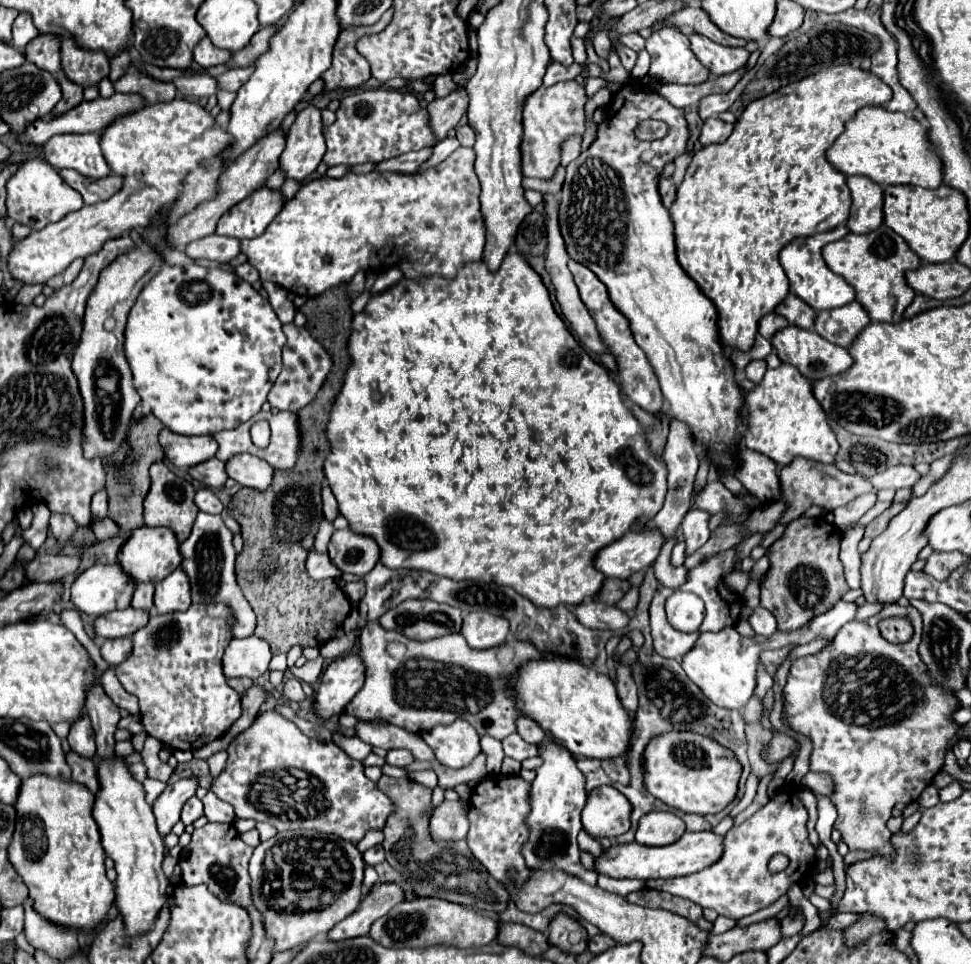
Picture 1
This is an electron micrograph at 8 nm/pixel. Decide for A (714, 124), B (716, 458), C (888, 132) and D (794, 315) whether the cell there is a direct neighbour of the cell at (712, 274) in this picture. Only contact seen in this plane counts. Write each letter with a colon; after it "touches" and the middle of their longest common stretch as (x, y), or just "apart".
A: touches (721, 142)
B: touches (695, 282)
C: touches (841, 134)
D: touches (780, 301)

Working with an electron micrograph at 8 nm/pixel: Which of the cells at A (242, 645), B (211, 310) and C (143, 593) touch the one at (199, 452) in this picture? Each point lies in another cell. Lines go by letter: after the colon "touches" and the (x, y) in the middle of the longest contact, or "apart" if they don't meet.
A: apart
B: touches (186, 435)
C: apart

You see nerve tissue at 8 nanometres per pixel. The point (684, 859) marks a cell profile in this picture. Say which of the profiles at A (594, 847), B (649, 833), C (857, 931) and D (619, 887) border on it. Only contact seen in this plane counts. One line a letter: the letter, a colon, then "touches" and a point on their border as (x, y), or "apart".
A: touches (601, 854)
B: touches (659, 845)
C: apart
D: touches (622, 878)

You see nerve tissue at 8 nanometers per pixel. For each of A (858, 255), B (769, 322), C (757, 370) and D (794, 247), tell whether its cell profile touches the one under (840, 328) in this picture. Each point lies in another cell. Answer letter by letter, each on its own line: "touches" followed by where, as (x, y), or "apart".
A: touches (863, 308)
B: apart
C: apart
D: touches (836, 307)

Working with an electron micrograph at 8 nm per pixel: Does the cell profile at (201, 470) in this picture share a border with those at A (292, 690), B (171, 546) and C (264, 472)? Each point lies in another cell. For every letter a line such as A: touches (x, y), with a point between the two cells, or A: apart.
A: apart
B: apart
C: touches (226, 469)

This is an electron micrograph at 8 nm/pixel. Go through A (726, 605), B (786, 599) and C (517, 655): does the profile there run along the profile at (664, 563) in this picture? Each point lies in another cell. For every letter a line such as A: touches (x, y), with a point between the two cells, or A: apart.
A: touches (684, 581)
B: apart
C: apart

